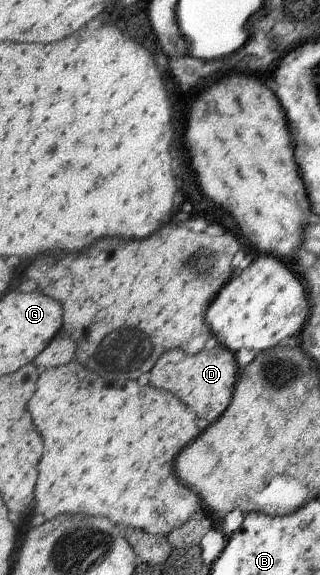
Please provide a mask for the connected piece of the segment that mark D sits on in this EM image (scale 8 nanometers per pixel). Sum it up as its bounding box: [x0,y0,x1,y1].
[151,345,237,421]

